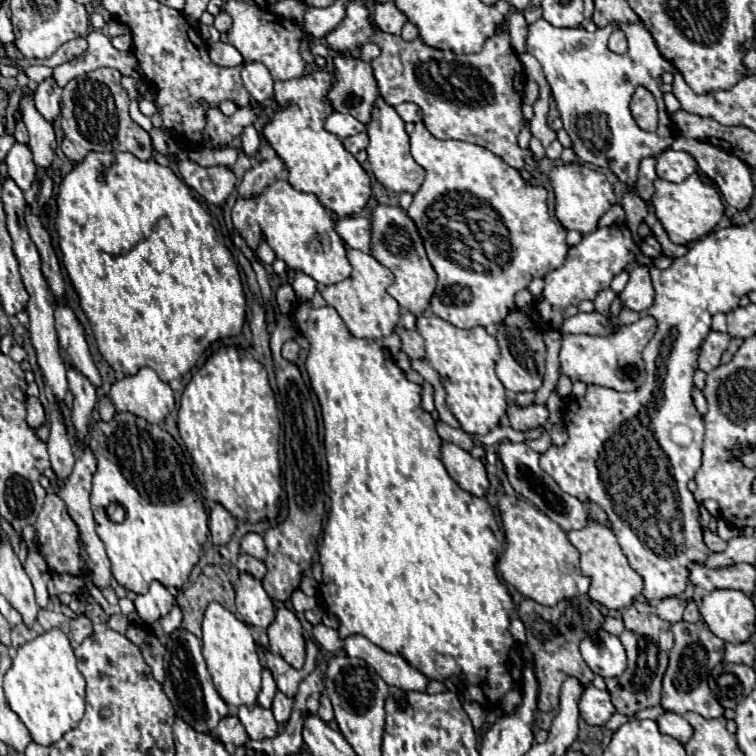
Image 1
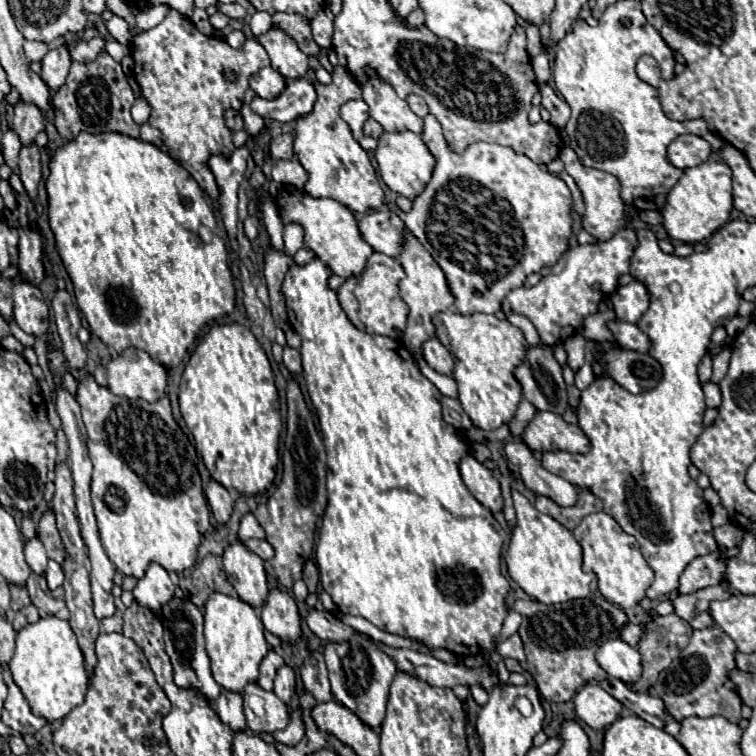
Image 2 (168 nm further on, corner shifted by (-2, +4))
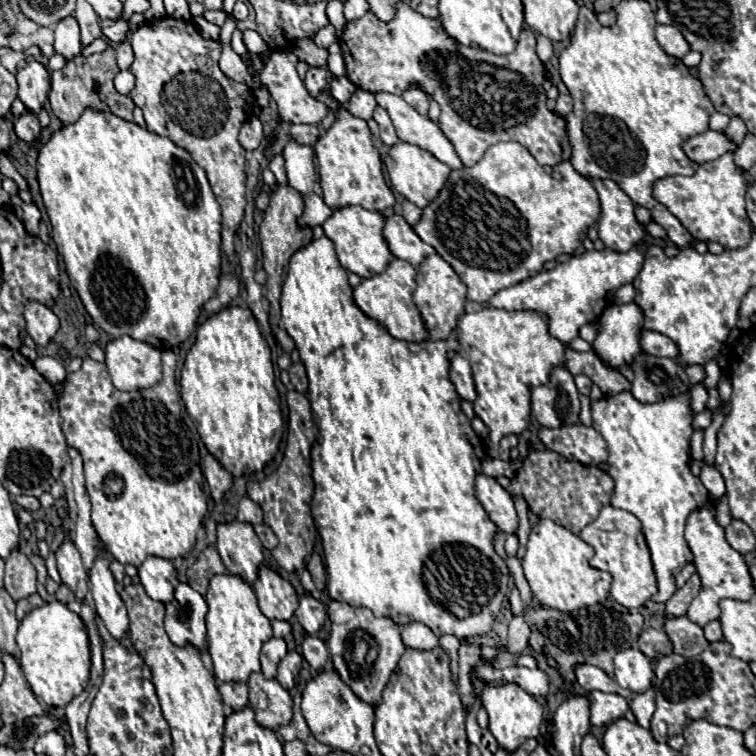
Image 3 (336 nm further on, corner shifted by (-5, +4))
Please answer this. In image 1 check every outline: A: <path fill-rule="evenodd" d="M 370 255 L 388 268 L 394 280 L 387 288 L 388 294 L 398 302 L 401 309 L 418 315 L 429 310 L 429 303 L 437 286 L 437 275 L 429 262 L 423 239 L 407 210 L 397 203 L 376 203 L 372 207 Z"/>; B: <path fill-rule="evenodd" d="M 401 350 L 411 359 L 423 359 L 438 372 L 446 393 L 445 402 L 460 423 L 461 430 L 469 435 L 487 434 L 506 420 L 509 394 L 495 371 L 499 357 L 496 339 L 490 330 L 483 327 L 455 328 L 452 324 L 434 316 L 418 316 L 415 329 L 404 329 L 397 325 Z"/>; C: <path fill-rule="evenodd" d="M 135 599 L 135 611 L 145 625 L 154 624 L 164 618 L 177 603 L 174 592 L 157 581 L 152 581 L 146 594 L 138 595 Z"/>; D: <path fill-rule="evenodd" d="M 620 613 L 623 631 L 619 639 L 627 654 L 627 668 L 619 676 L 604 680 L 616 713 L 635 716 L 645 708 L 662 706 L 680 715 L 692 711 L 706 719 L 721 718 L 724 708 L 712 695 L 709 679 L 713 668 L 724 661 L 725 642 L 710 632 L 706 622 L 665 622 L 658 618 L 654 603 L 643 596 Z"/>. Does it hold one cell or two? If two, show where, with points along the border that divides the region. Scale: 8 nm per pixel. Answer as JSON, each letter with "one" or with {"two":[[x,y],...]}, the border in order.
{"A":"one","B":{"two":[[415,328],[422,339],[423,358]]},"C":"one","D":{"two":[[671,624],[670,634],[673,642],[668,653],[667,667],[662,676],[661,705]]}}

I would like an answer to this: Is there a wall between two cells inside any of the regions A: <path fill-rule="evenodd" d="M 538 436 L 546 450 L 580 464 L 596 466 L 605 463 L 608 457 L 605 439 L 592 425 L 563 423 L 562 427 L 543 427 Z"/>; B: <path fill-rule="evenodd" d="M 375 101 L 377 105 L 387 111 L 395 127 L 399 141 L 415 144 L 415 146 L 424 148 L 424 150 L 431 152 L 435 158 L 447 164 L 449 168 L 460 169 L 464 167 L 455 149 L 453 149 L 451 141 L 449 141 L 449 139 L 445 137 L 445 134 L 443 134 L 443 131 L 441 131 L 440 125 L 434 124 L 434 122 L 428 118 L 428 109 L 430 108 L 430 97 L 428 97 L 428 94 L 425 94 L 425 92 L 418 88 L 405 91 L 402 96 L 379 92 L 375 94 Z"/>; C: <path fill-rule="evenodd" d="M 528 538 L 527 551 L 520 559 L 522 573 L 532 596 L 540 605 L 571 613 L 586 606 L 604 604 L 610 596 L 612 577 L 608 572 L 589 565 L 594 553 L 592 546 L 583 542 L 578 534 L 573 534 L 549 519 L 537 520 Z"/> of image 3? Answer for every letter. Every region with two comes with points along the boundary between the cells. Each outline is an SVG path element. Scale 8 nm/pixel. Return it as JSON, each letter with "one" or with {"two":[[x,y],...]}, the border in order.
{"A":"one","B":{"two":[[402,96],[412,107],[427,116]]},"C":"one"}

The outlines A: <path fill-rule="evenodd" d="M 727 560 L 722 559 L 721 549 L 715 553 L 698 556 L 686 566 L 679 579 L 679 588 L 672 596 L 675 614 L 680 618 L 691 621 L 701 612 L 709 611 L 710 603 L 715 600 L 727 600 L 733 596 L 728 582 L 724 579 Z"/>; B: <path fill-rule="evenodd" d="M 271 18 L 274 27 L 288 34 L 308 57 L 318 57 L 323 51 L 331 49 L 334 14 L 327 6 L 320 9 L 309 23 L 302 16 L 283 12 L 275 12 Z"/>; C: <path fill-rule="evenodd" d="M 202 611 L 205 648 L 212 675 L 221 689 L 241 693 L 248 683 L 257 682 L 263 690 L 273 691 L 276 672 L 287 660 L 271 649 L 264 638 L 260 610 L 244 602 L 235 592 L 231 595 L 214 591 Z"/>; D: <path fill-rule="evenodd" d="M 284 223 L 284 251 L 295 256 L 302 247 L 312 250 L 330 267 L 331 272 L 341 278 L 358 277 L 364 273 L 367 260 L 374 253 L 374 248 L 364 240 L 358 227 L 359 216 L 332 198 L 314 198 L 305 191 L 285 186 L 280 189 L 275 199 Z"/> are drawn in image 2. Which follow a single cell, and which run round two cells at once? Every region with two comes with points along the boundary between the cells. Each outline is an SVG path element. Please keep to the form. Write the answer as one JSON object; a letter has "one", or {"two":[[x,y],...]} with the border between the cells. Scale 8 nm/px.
{"A":{"two":[[723,579],[691,593],[677,593]]},"B":{"two":[[309,23],[313,40],[322,51]]},"C":{"two":[[270,648],[259,662],[257,681]]},"D":{"two":[[284,224],[286,222],[294,222],[301,227],[304,232],[303,246]]}}

